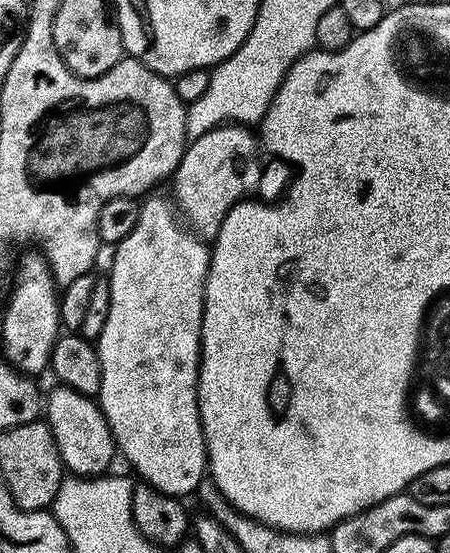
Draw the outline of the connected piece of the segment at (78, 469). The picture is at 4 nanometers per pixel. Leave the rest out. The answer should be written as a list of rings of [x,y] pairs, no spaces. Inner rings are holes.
[[[53,386],[53,391],[46,395],[46,422],[52,429],[52,436],[58,445],[60,460],[65,468],[76,477],[99,477],[109,470],[112,458],[117,458],[116,442],[112,436],[110,425],[106,421],[100,404],[93,396],[78,393],[73,387]]]

